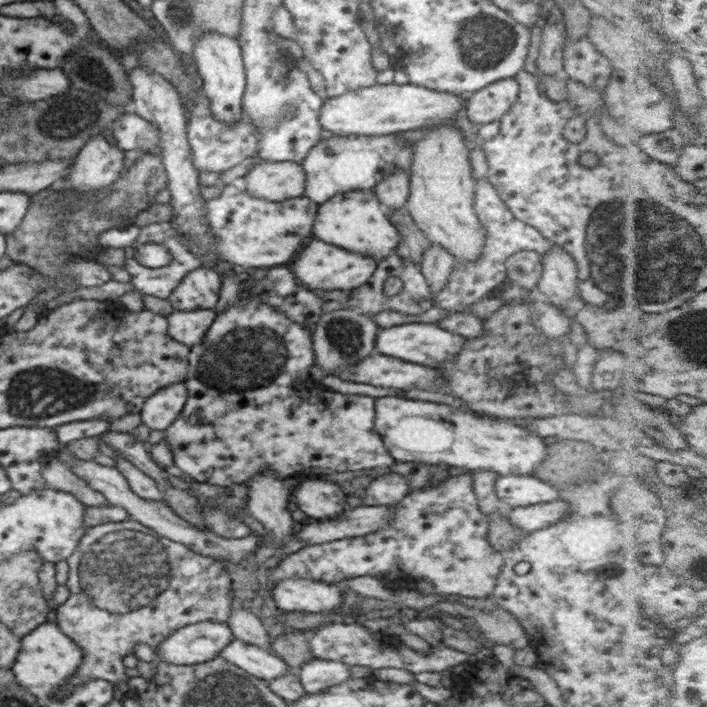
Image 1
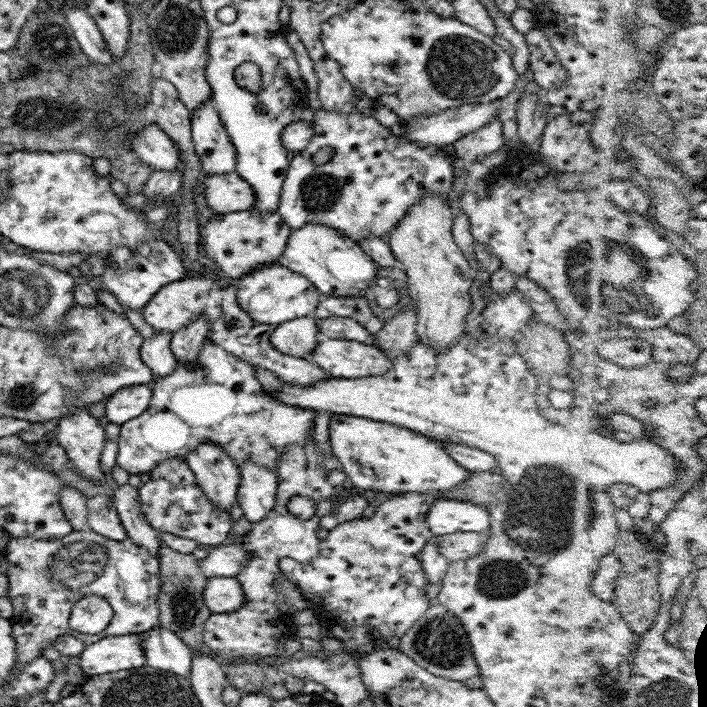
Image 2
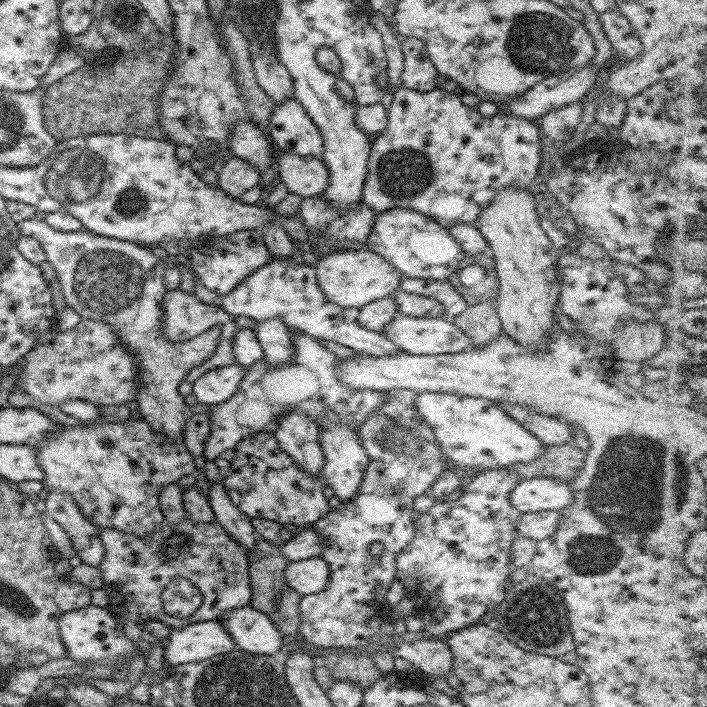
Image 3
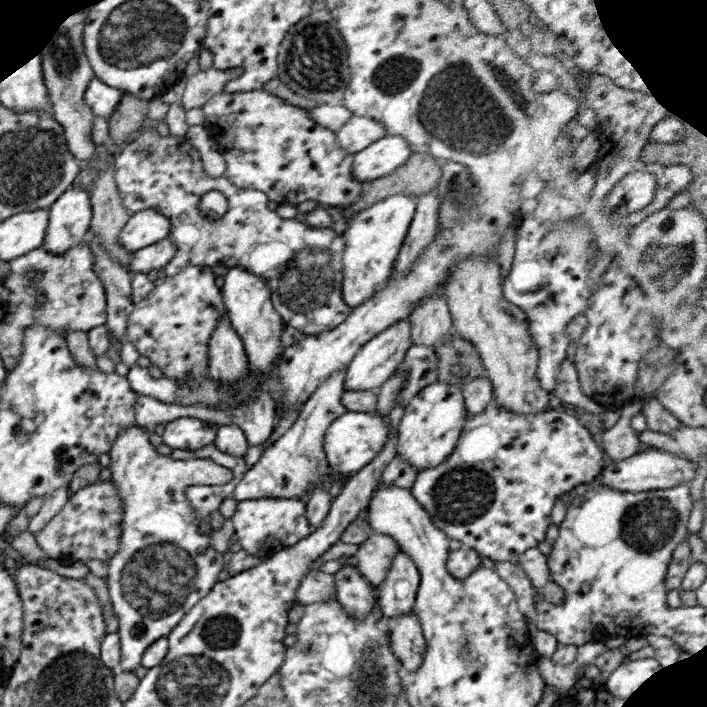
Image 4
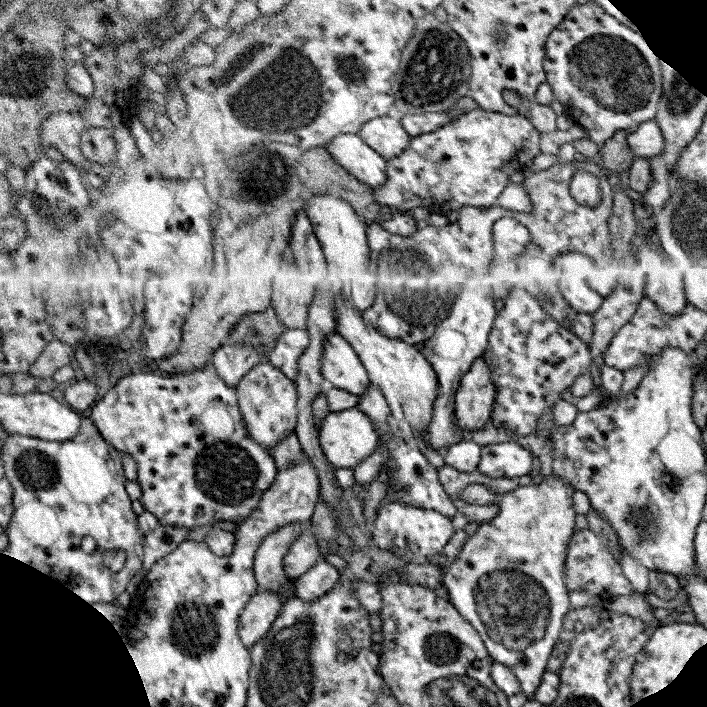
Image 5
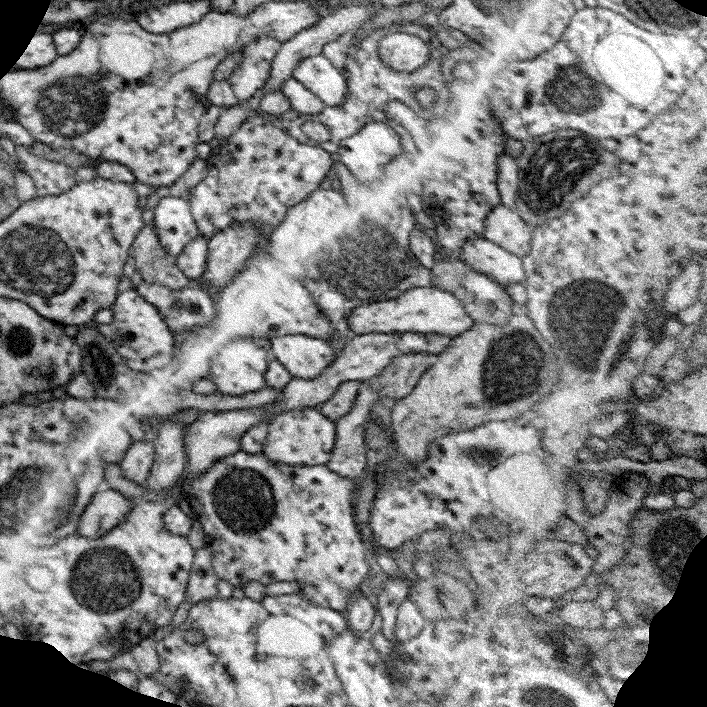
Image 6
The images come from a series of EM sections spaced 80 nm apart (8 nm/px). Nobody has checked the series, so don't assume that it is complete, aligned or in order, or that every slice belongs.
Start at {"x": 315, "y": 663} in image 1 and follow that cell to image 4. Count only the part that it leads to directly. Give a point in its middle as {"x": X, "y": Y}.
{"x": 104, "y": 99}

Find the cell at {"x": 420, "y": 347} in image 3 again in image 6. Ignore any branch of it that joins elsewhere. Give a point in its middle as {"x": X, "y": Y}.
{"x": 306, "y": 357}

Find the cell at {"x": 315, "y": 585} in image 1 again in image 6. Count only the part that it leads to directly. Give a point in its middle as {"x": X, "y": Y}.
{"x": 318, "y": 73}

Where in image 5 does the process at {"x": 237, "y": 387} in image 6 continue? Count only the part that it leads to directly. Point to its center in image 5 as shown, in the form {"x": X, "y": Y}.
{"x": 347, "y": 438}

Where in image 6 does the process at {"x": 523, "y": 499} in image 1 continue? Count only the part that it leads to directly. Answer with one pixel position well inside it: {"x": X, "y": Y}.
{"x": 501, "y": 266}

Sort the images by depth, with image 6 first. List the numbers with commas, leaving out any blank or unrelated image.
6, 5, 4, 3, 2, 1

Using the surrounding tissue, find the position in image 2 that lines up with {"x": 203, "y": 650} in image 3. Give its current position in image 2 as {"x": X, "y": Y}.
{"x": 111, "y": 665}

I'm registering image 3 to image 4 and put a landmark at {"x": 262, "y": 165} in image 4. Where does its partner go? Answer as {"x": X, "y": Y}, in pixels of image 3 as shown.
{"x": 433, "y": 559}

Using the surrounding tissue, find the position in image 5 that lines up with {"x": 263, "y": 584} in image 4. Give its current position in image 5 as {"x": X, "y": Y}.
{"x": 408, "y": 596}

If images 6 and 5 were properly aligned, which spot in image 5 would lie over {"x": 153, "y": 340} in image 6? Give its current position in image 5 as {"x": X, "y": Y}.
{"x": 401, "y": 517}

